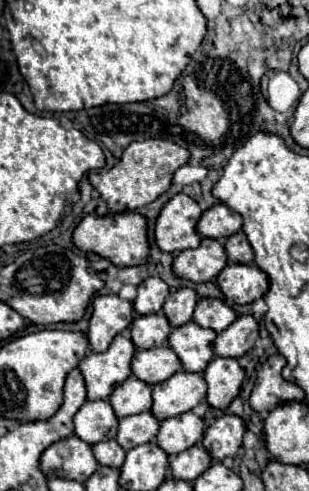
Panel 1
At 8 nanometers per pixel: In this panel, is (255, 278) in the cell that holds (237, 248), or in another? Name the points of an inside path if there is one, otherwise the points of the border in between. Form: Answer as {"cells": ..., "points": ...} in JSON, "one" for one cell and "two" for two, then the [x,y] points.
{"cells":"two","points":[[228,262],[240,263],[243,265],[254,264]]}

